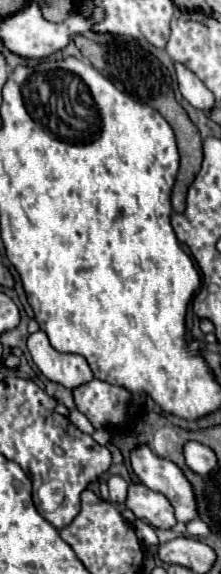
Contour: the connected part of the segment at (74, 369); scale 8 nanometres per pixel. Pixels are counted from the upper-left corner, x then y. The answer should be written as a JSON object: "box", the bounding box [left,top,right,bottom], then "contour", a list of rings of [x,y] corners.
{"box":[27,331,95,389],"contour":[[[43,331],[33,333],[27,341],[27,347],[33,363],[49,381],[55,381],[67,389],[75,389],[95,379],[93,371],[81,355],[67,355],[55,351]]]}

